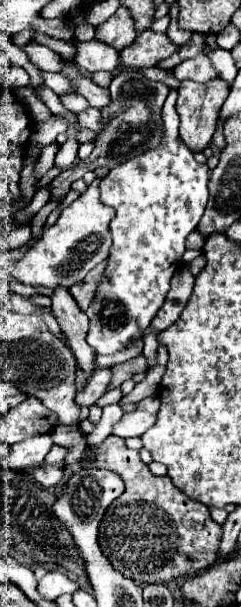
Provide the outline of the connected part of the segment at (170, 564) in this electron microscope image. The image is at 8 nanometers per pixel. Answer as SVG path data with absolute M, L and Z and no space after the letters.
M58 426L52 434L54 444L68 450L68 466L96 466L116 474L126 484L124 494L112 502L100 524L100 548L116 570L134 582L166 584L190 572L198 572L216 562L222 526L210 518L208 506L188 498L168 476L156 478L140 460L138 450L130 450L124 438L108 436L102 444L88 444L80 426Z

